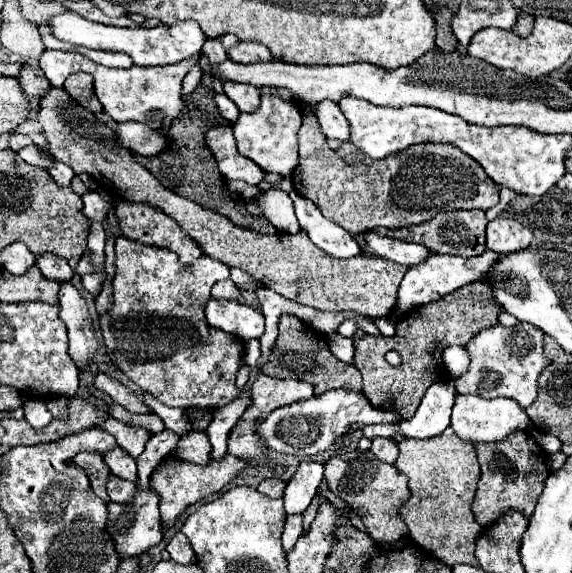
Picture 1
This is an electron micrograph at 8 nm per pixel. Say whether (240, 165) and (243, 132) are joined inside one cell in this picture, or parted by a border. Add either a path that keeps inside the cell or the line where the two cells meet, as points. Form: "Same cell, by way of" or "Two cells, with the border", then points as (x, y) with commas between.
Two cells, with the border (231, 126), (238, 152), (258, 164), (265, 173)

